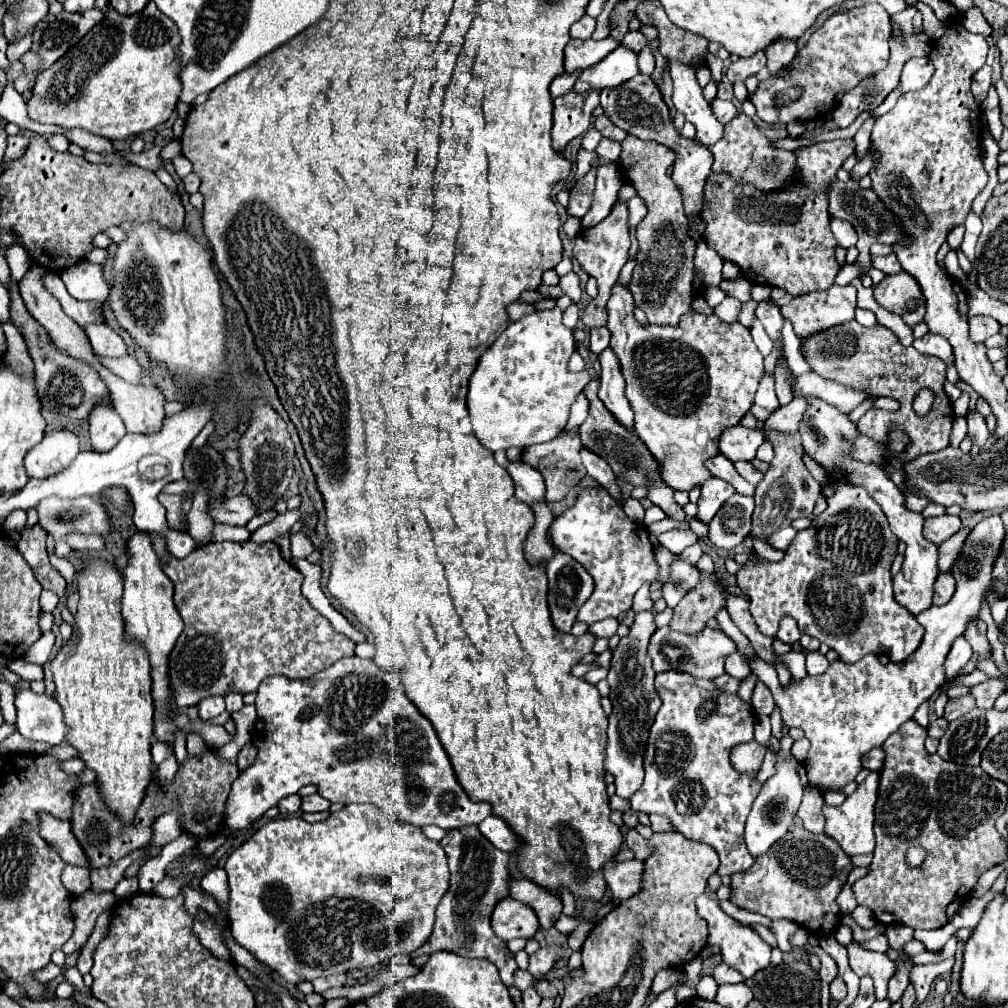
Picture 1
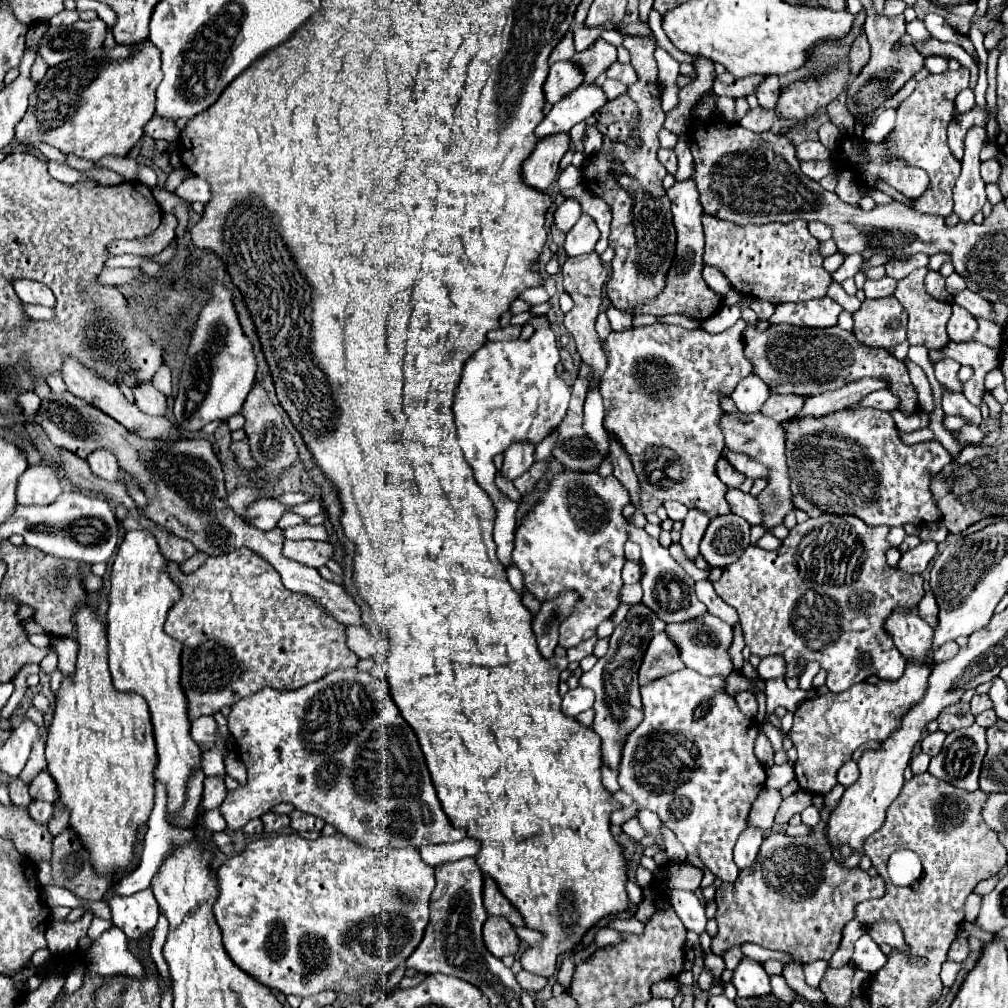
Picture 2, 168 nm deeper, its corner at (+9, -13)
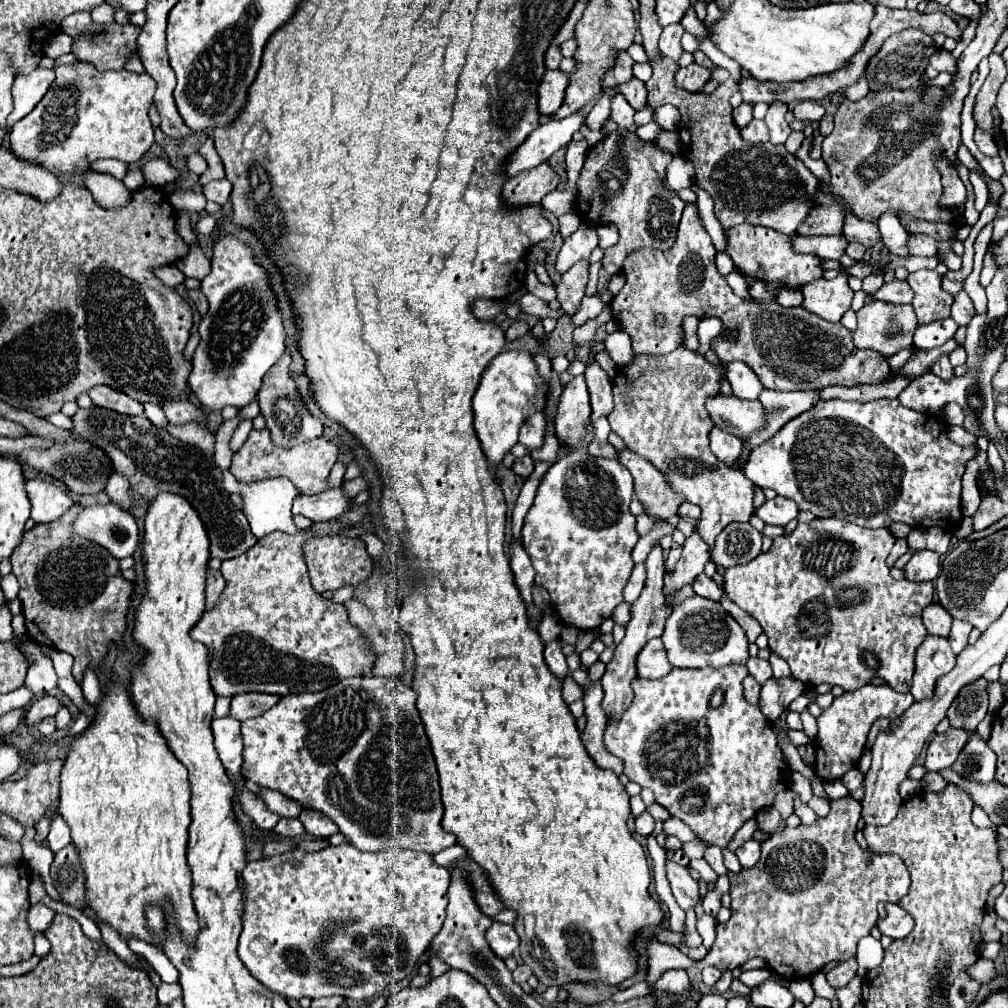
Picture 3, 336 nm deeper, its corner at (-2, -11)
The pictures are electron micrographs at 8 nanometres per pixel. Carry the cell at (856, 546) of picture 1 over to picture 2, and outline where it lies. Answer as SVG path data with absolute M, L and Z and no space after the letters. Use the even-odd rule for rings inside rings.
M822 514L818 518L808 518L790 530L778 550L748 546L748 550L722 572L720 580L714 582L714 590L738 612L752 654L782 656L786 660L784 676L794 676L798 660L806 660L818 662L828 672L826 686L830 692L844 692L852 684L864 682L870 676L898 680L906 662L898 648L894 648L892 636L886 632L886 616L890 616L894 608L910 608L910 604L918 604L924 596L924 588L920 574L906 576L906 572L898 572L886 564L886 550L890 548L888 532L888 526L866 526L854 516L840 518Z

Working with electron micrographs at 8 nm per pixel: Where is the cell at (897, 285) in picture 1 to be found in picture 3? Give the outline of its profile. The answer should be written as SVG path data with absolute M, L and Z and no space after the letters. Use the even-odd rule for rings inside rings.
M873 300L869 304L865 304L859 312L857 312L857 328L853 332L853 342L857 348L871 348L877 350L883 356L893 356L897 350L901 348L909 348L913 346L913 334L917 330L917 316L913 312L911 304L887 304L887 302L879 302Z

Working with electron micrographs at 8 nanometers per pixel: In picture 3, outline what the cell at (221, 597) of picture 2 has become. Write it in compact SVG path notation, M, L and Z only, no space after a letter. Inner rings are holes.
M317 522L315 526L311 526L307 530L307 534L303 536L287 536L287 534L281 534L281 532L273 532L265 538L261 538L253 548L249 548L247 552L243 552L241 556L235 556L235 558L229 558L229 560L223 560L221 564L221 574L225 578L225 590L221 592L221 598L219 602L211 608L211 610L205 610L201 620L191 628L191 638L197 640L197 642L203 642L209 650L211 650L211 660L209 660L209 678L211 678L211 688L215 692L215 696L235 696L235 694L245 694L245 692L263 692L263 694L275 694L275 696L287 696L287 694L301 694L301 692L319 692L319 690L325 690L327 686L333 686L337 684L339 680L343 678L349 678L349 676L361 676L365 672L371 672L373 668L373 648L369 646L369 640L361 634L361 630L349 622L349 614L347 614L347 608L343 604L335 604L333 600L327 600L323 598L321 594L317 594L313 588L311 588L311 580L309 580L309 572L307 572L307 566L305 566L305 560L301 556L301 542L303 540L309 540L313 536L327 536L335 530L339 530L341 526L333 526L329 522Z

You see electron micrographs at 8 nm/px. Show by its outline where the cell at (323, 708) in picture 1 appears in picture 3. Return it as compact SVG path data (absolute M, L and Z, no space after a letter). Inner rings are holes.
M355 676L321 692L287 694L267 712L241 722L245 746L241 772L255 784L297 800L303 808L323 812L339 826L347 842L363 852L381 852L387 844L393 844L437 854L457 844L457 838L441 828L439 776L415 700L417 694L411 686L383 676Z

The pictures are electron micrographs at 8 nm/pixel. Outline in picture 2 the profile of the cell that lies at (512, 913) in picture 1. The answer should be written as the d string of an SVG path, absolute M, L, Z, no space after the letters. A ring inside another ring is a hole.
M490 916L484 922L484 944L496 958L516 954L518 942L520 940L518 940L516 932L512 930L512 924L506 918Z

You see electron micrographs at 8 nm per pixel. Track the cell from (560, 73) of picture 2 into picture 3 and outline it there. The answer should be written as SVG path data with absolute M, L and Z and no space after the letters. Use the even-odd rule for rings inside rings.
M547 70L545 78L541 80L539 86L539 110L541 114L555 114L563 100L565 100L565 90L569 86L569 74L563 70Z

